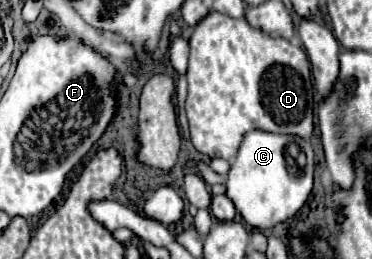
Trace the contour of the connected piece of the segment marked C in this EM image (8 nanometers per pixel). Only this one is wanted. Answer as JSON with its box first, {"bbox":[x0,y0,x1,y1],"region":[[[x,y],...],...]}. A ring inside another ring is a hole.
{"bbox":[227,131,315,229],"region":[[[249,131],[243,137],[239,153],[227,175],[227,197],[235,203],[243,221],[257,229],[269,229],[285,219],[291,219],[307,201],[313,189],[315,159],[311,143],[293,135],[275,135],[267,131]],[[297,143],[305,153],[305,167],[297,173],[287,169],[285,147]]]}

